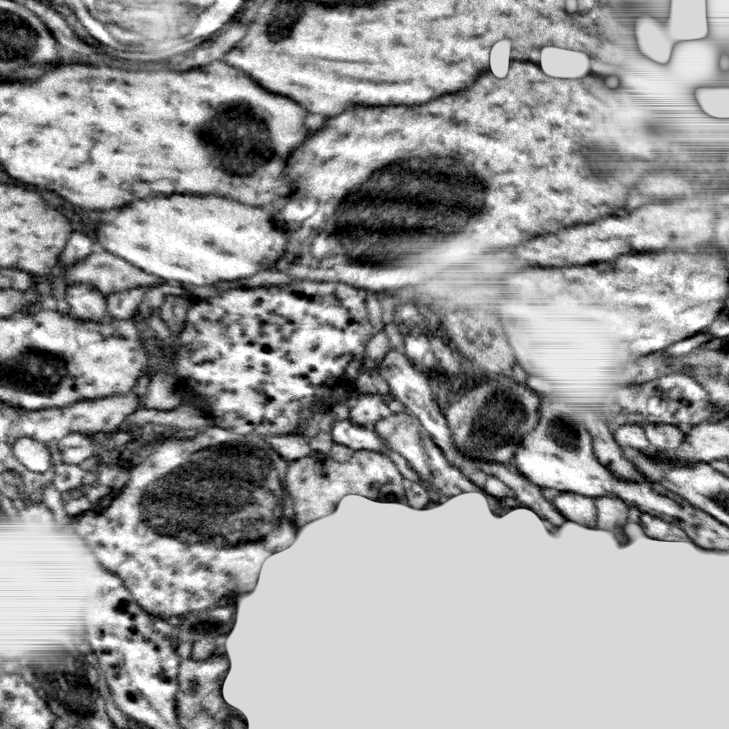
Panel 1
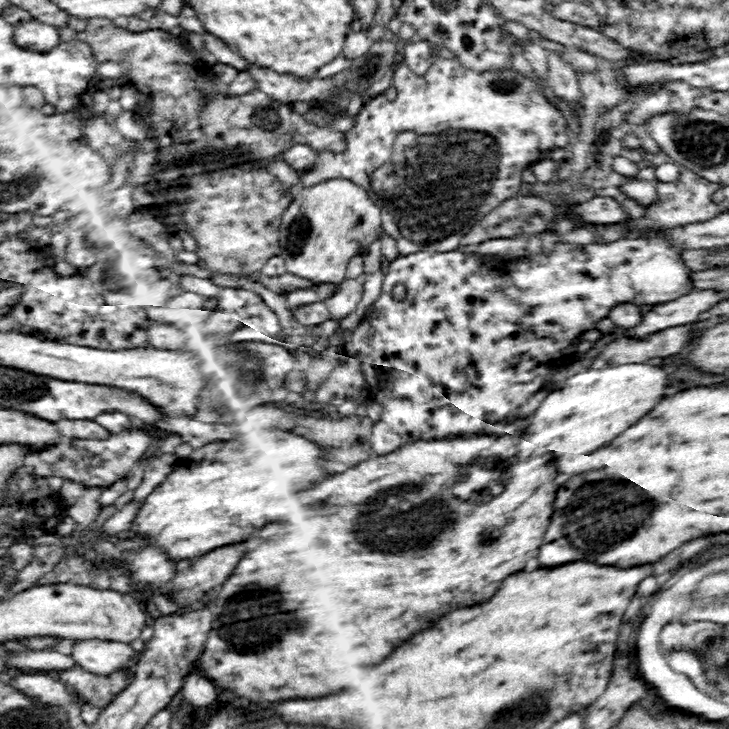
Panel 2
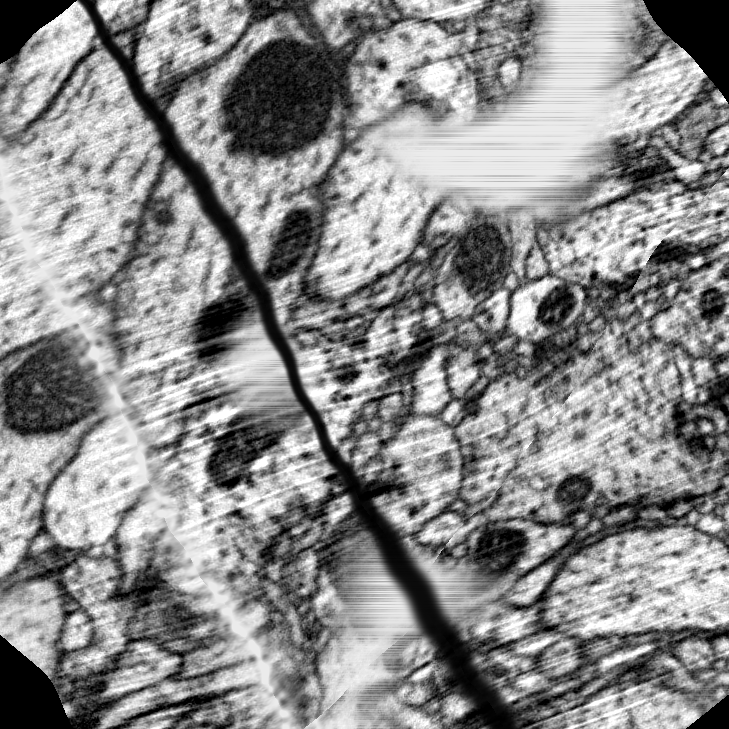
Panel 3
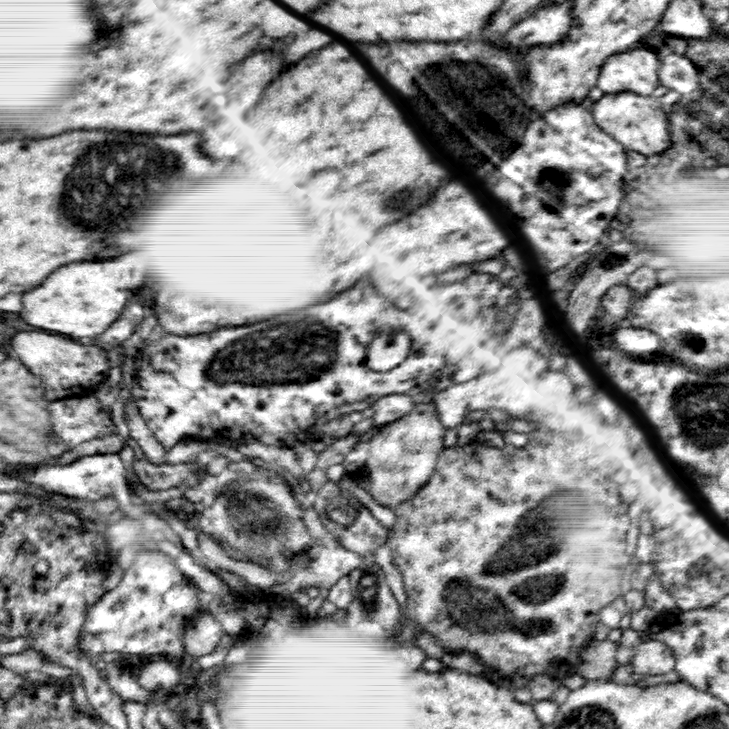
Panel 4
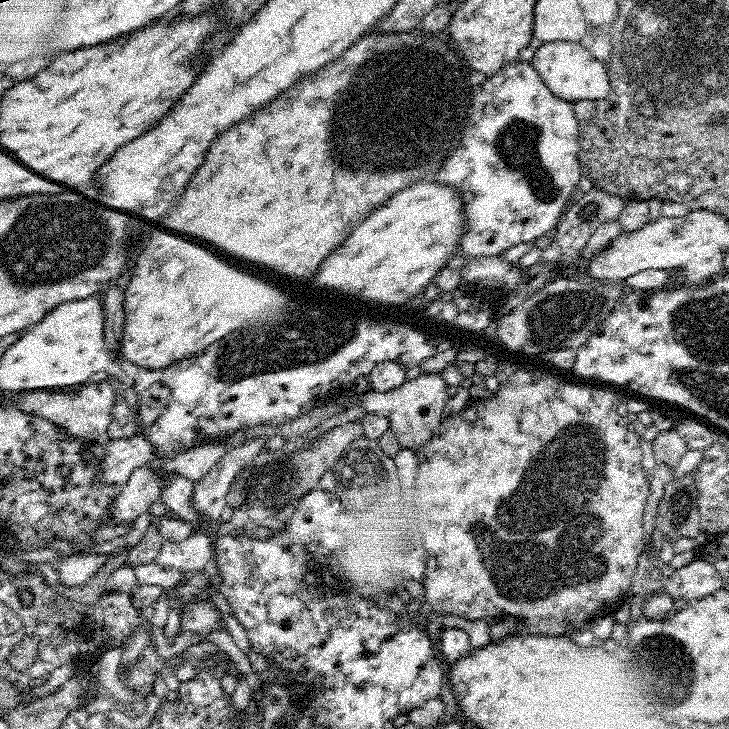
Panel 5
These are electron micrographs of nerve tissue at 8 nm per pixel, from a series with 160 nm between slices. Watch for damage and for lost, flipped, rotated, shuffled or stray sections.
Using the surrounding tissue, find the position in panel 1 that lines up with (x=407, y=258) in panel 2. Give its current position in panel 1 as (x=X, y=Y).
(x=278, y=431)

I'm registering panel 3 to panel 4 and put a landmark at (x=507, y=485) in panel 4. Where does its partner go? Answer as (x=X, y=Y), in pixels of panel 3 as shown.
(x=515, y=406)

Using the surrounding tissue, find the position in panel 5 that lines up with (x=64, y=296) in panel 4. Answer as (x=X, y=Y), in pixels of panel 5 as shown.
(x=51, y=347)

